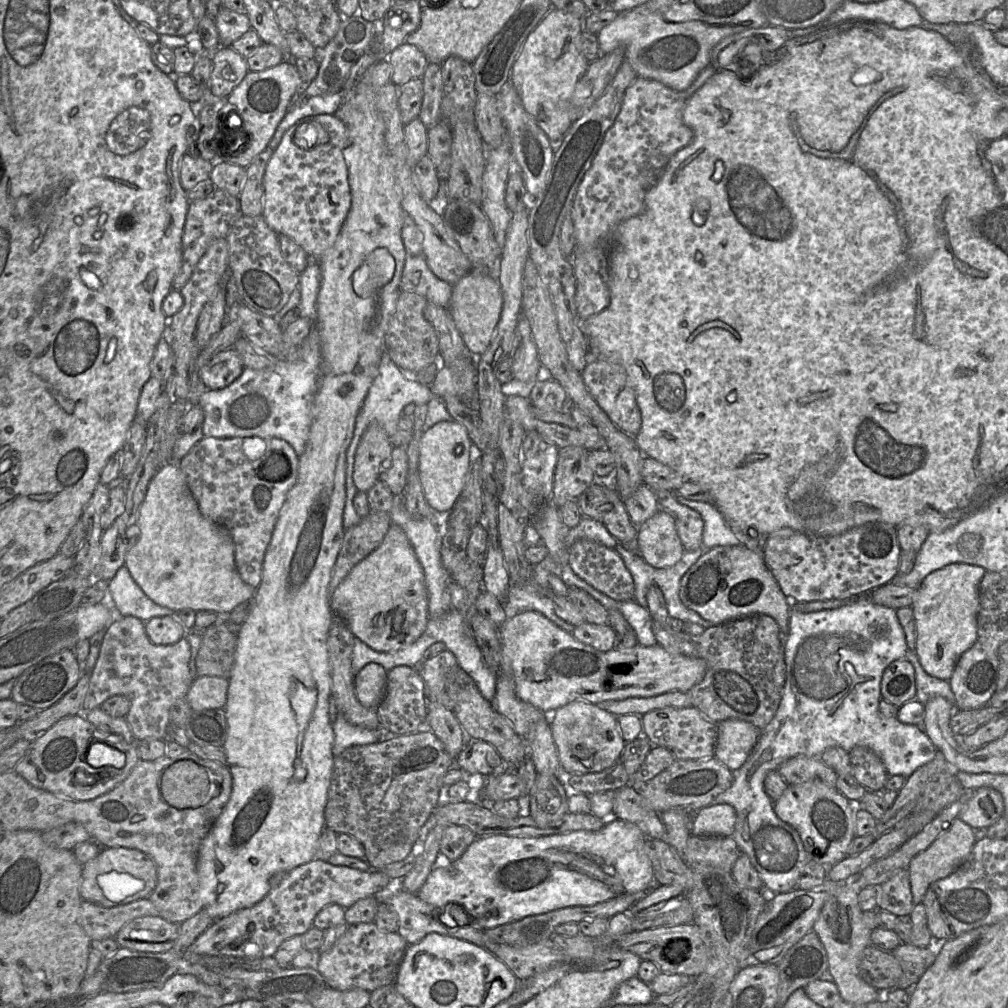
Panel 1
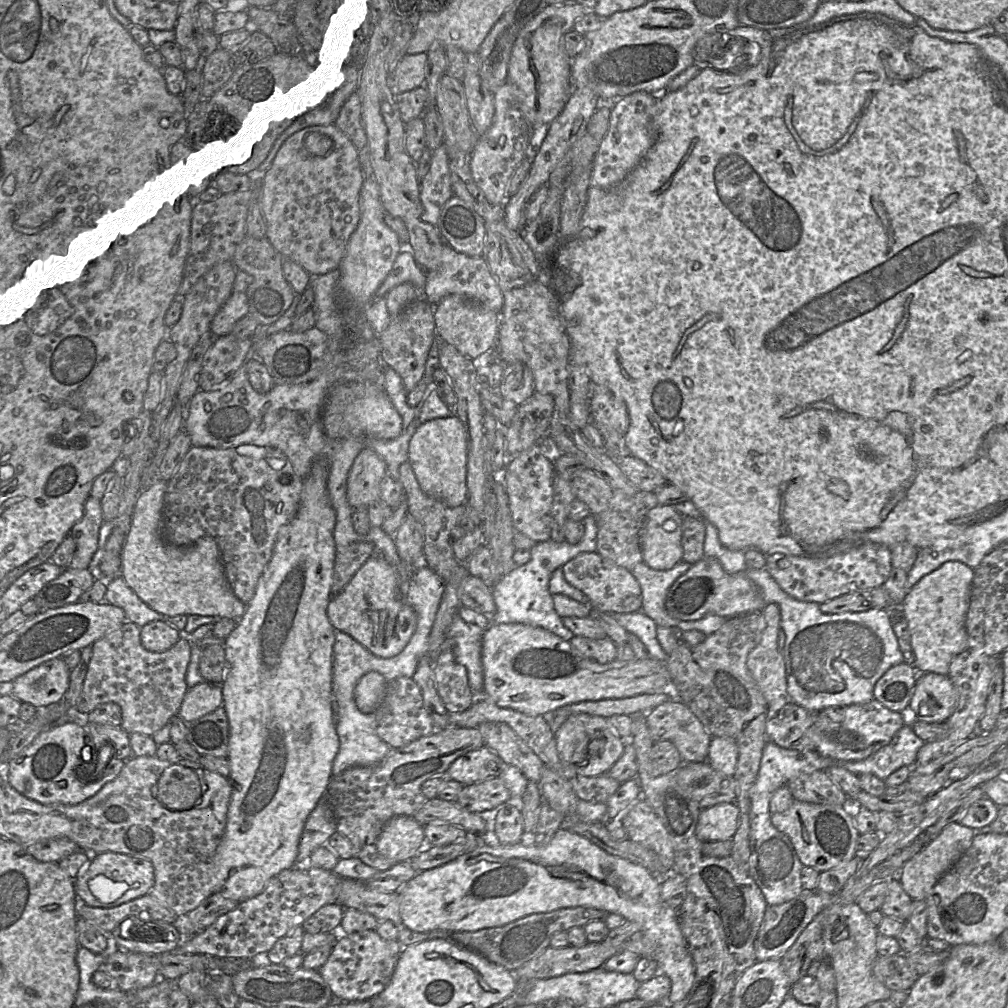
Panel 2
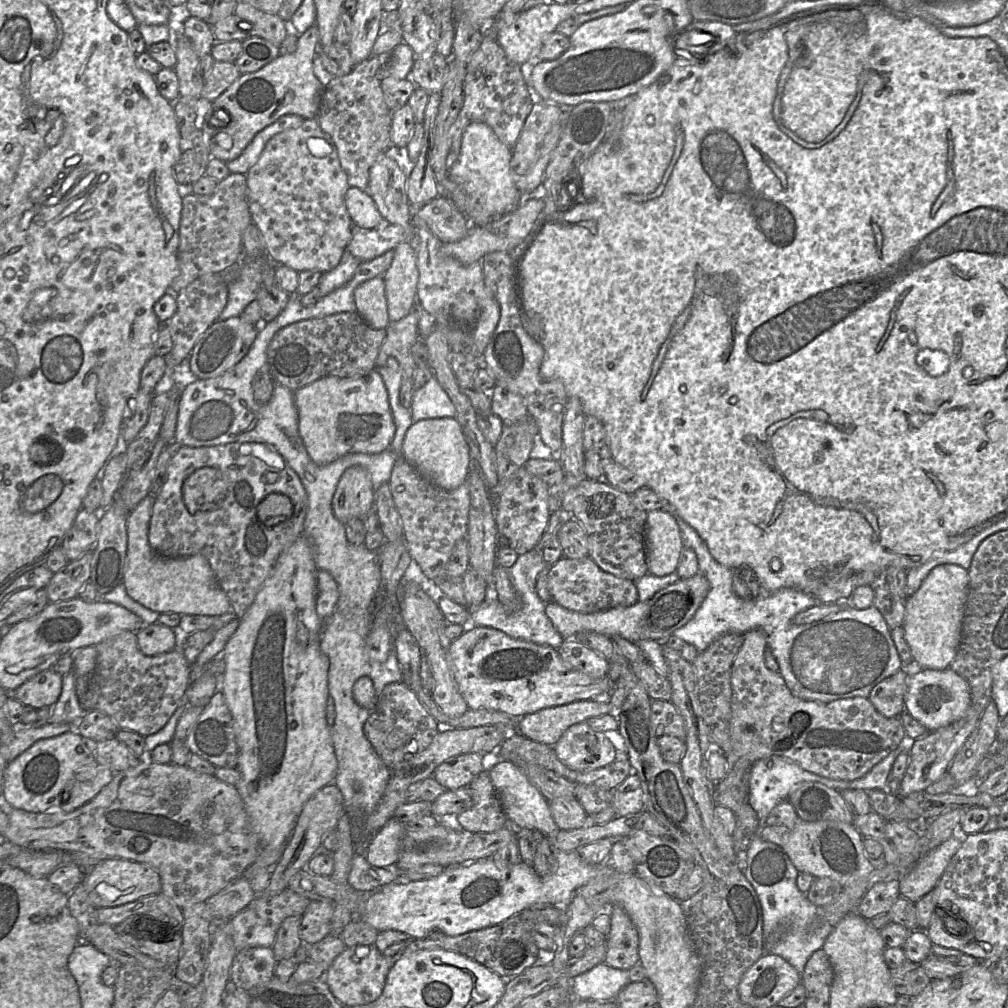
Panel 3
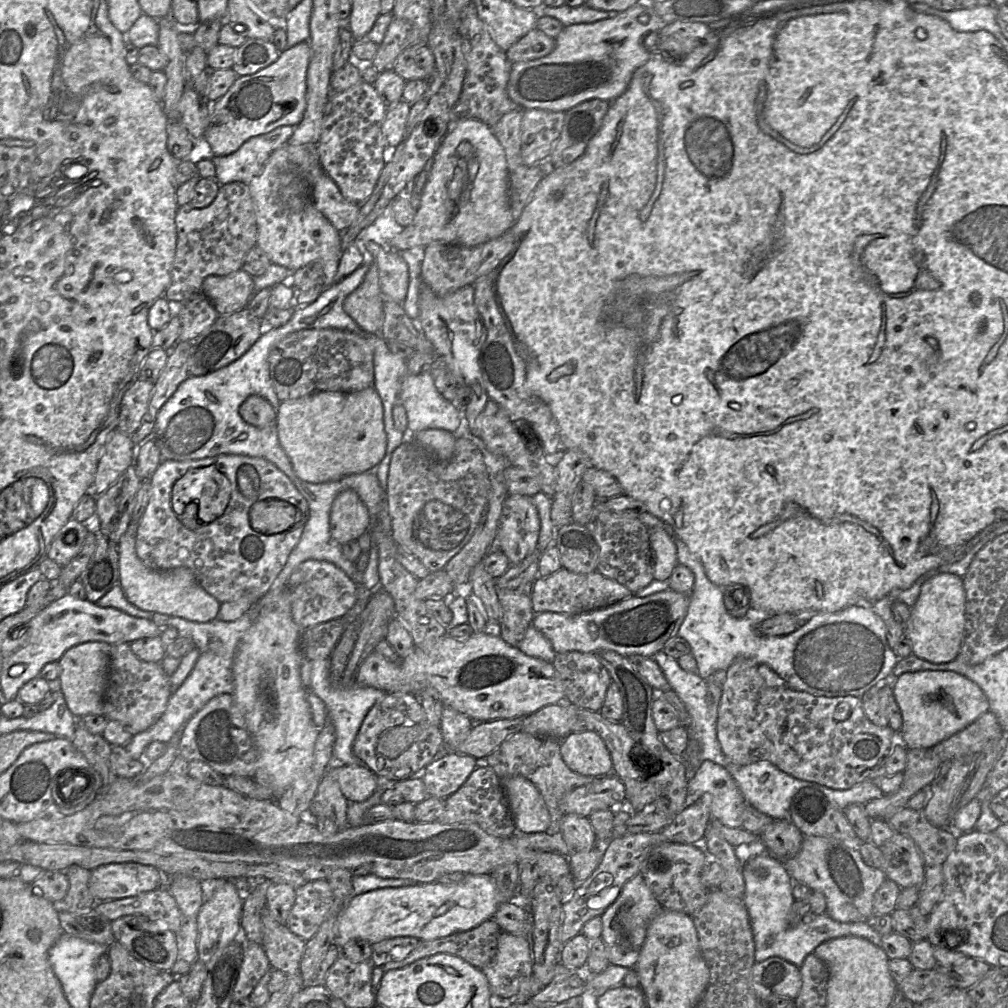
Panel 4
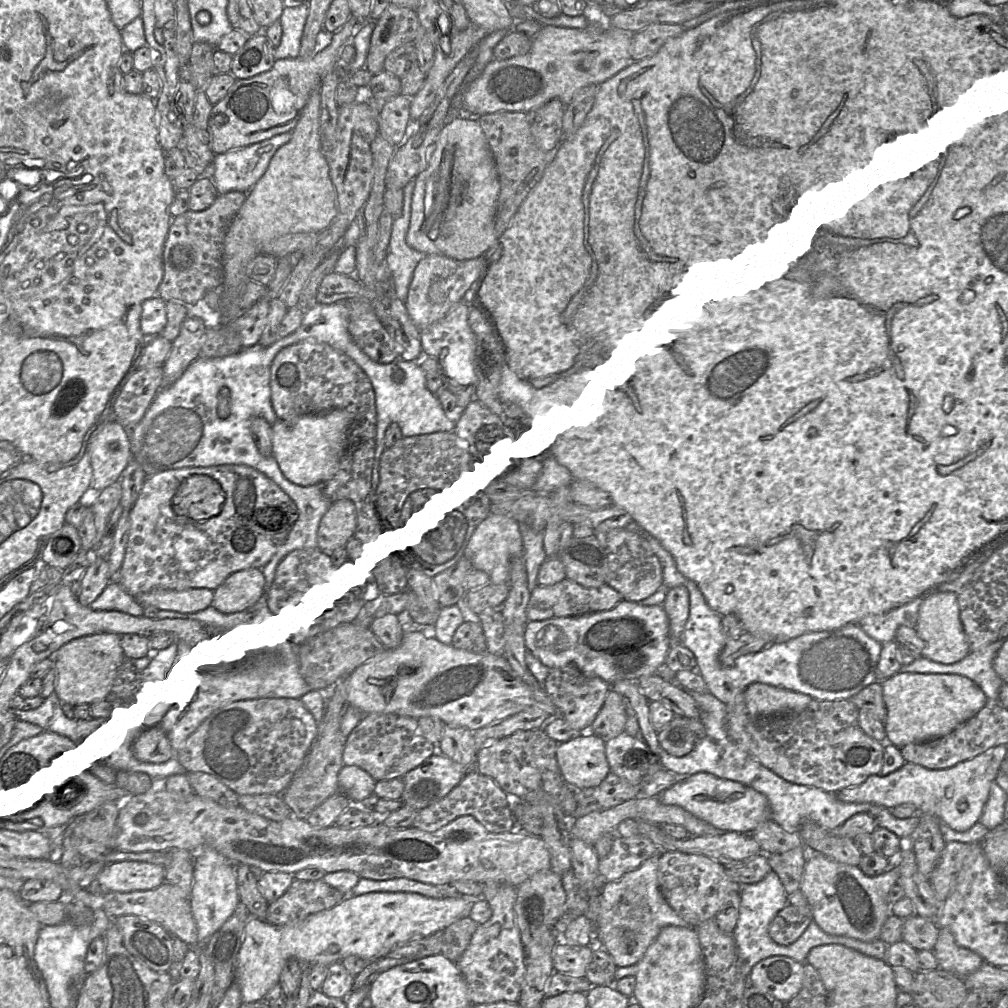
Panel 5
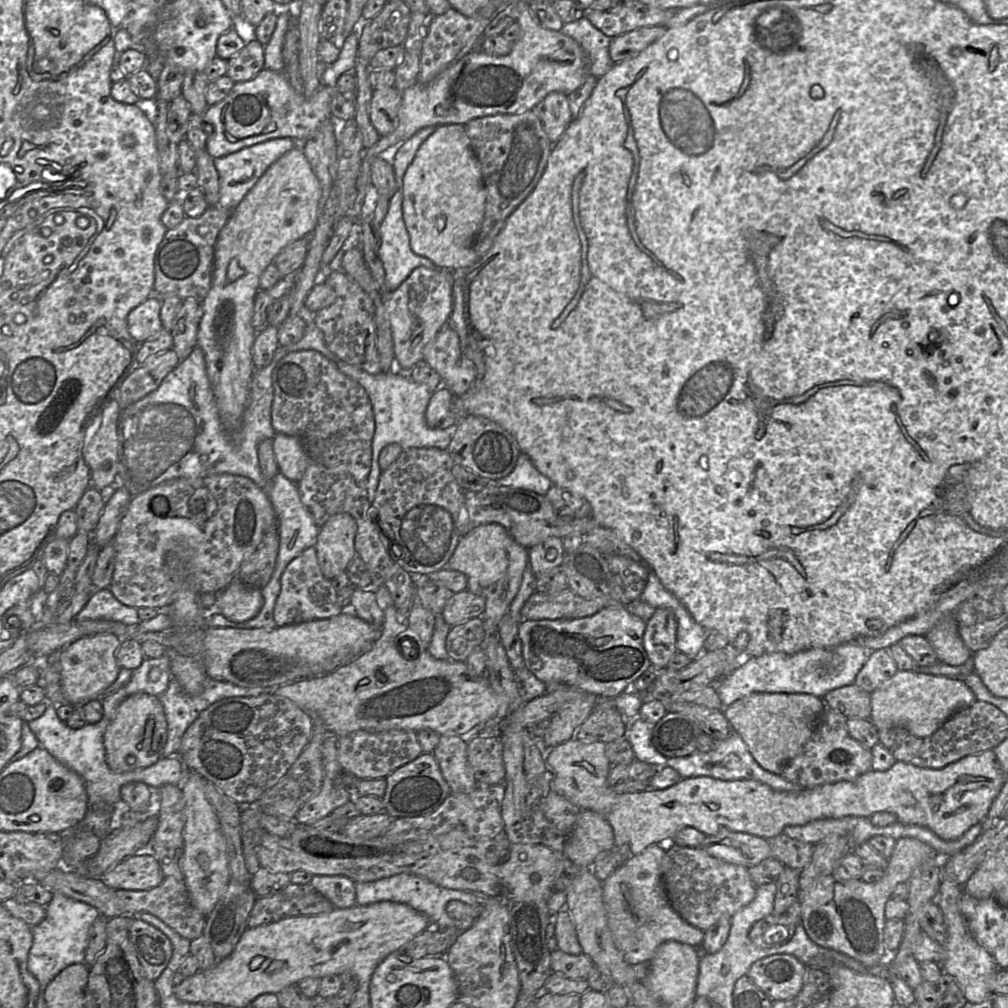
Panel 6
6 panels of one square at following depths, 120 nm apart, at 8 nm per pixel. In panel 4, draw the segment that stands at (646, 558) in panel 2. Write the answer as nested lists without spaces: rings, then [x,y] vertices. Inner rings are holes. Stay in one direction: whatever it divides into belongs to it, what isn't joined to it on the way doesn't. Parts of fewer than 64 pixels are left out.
[[[668,527],[653,528],[649,531],[649,537],[654,579],[668,580],[678,564],[675,539]]]

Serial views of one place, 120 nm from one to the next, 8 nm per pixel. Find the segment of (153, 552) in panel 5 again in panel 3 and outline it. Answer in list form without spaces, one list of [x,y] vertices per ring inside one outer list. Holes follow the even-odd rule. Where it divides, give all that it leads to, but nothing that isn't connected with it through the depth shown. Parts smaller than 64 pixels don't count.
[[[248,442],[197,448],[181,446],[173,453],[165,481],[154,499],[148,542],[155,553],[165,558],[184,558],[198,553],[205,555],[219,586],[230,601],[233,613],[241,619],[280,556],[302,535],[307,508],[308,498],[299,476],[268,444]],[[203,467],[222,473],[227,494],[218,509],[190,514],[182,499],[182,485],[191,473]],[[272,493],[290,498],[293,513],[285,521],[267,527],[259,521],[256,512],[259,503]]]

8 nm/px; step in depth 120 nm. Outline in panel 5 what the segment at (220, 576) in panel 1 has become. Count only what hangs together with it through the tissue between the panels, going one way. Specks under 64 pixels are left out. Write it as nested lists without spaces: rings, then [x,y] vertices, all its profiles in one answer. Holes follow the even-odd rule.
[[[154,589],[134,598],[143,607],[152,606],[161,611],[188,615],[211,607],[214,601],[214,592],[208,589],[188,589],[185,591]]]

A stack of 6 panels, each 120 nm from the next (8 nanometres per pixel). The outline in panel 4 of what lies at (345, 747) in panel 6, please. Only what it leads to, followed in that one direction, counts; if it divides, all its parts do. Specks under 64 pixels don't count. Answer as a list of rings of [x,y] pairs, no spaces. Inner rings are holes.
[[[385,693],[368,711],[354,740],[353,753],[381,779],[401,781],[420,775],[443,750],[439,726],[428,723],[415,695]]]

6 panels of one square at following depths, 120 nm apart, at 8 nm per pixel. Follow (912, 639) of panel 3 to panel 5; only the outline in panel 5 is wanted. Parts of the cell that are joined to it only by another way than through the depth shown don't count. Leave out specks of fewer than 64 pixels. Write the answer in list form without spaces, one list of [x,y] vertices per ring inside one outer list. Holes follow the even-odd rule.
[[[929,591],[921,596],[924,598],[914,627],[924,642],[921,656],[943,664],[962,660],[969,654],[970,646],[960,620],[958,595],[952,591]]]

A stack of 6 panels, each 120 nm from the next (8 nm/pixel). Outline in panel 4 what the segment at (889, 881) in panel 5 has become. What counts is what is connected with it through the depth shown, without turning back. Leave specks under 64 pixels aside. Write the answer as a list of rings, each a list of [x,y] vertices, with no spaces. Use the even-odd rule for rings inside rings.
[[[804,836],[797,855],[784,862],[794,882],[819,891],[826,898],[826,913],[839,922],[868,922],[873,915],[874,895],[887,879],[882,869],[865,864],[858,847],[850,847],[843,841],[821,836]]]

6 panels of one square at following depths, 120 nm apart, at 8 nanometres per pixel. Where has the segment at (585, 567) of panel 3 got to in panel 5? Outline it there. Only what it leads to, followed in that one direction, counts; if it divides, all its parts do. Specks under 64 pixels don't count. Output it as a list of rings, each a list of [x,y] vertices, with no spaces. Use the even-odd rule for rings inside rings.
[[[567,578],[553,585],[537,585],[531,592],[526,606],[526,618],[529,621],[546,620],[554,617],[575,617],[613,608],[621,595],[608,584],[595,588],[586,588]]]

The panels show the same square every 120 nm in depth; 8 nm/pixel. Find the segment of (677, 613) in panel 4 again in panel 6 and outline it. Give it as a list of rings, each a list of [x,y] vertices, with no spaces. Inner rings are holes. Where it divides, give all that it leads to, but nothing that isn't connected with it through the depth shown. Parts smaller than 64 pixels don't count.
[[[622,604],[609,605],[592,616],[576,619],[521,620],[519,638],[522,642],[524,662],[545,684],[564,683],[594,693],[599,699],[615,698],[630,691],[633,682],[651,668],[643,645],[646,623]]]

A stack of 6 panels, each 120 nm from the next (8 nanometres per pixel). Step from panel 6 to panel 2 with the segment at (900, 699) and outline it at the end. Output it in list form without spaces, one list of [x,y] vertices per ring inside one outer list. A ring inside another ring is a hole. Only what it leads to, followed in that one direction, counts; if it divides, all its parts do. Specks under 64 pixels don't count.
[[[923,673],[916,681],[909,705],[916,720],[945,722],[954,712],[957,693],[948,675]]]

